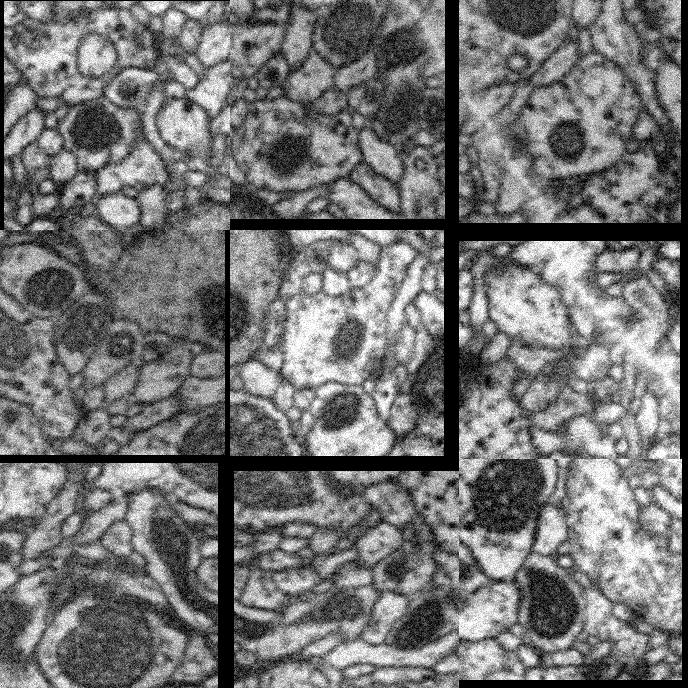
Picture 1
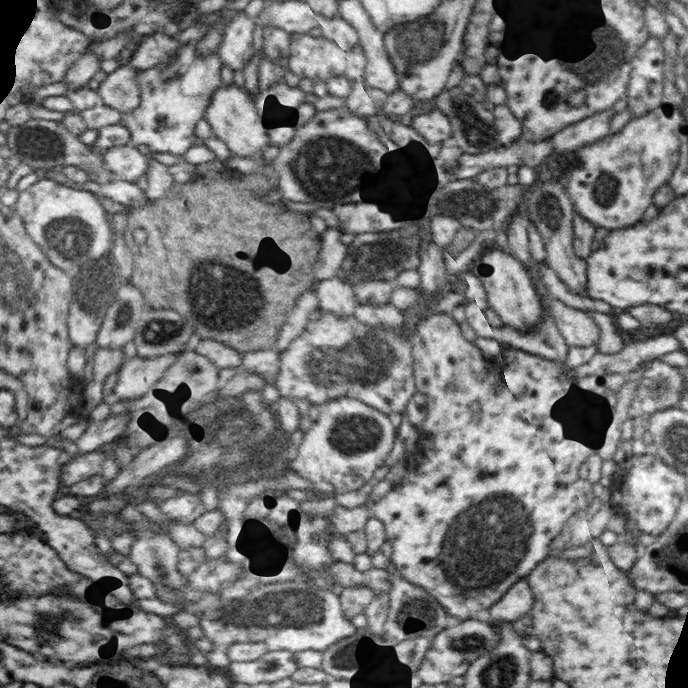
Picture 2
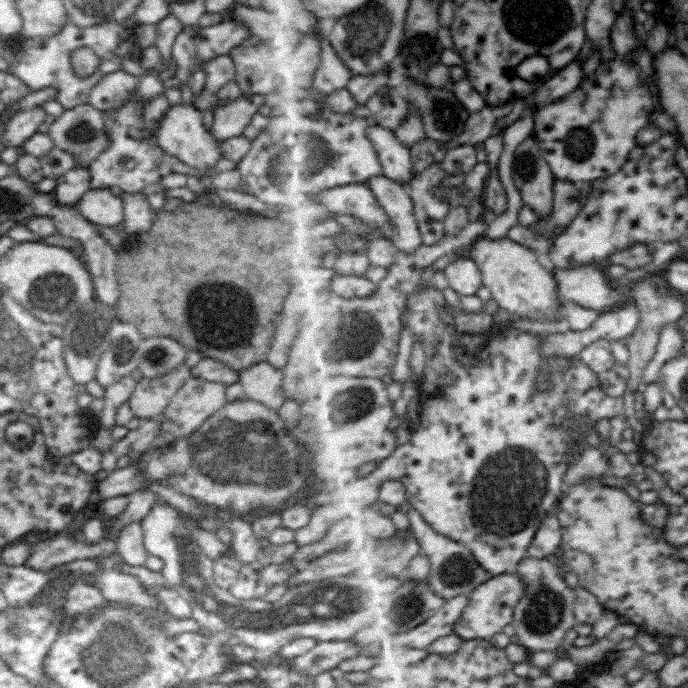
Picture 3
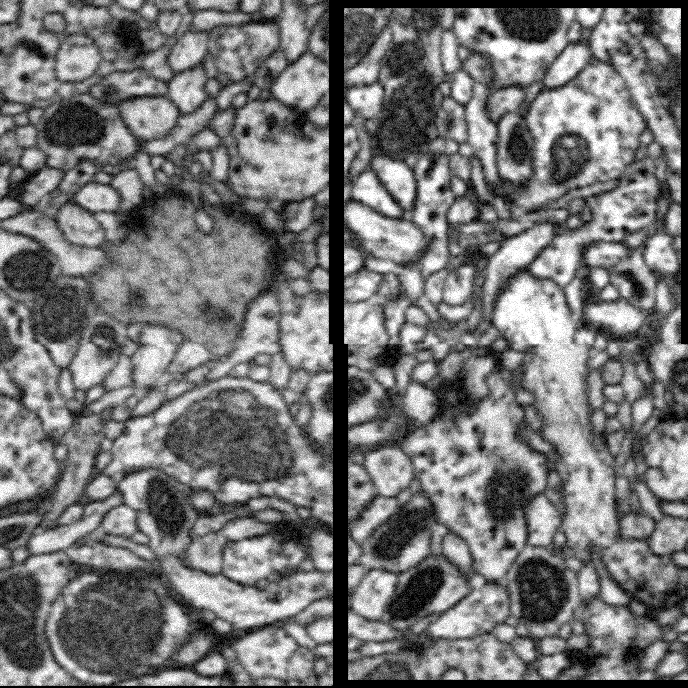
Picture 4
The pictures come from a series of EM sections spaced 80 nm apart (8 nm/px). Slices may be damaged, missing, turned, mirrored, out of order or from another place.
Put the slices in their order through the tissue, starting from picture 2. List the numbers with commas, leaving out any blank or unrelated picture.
2, 3, 1, 4

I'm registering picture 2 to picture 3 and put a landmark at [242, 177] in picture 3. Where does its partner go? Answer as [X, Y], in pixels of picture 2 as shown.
[271, 162]

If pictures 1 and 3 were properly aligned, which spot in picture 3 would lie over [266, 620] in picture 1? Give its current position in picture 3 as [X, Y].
[256, 609]

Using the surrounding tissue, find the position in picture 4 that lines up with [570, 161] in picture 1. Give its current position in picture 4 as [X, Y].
[575, 177]

